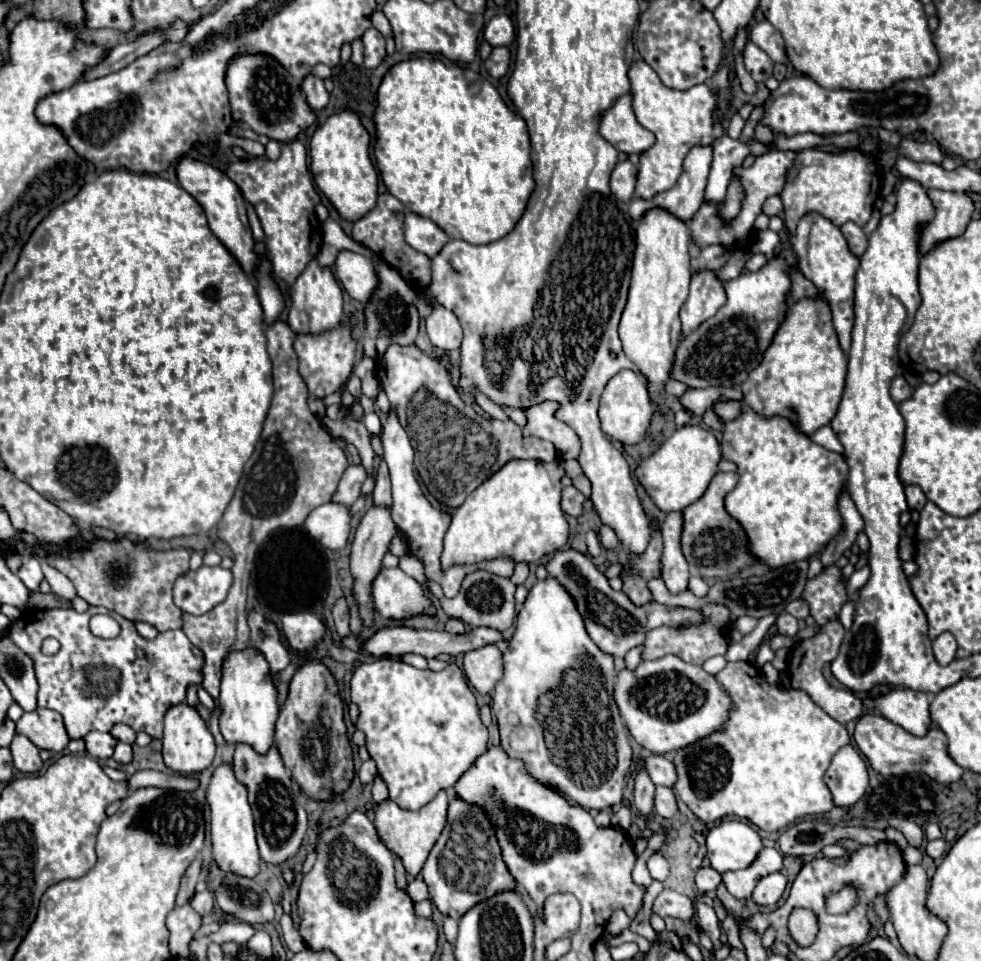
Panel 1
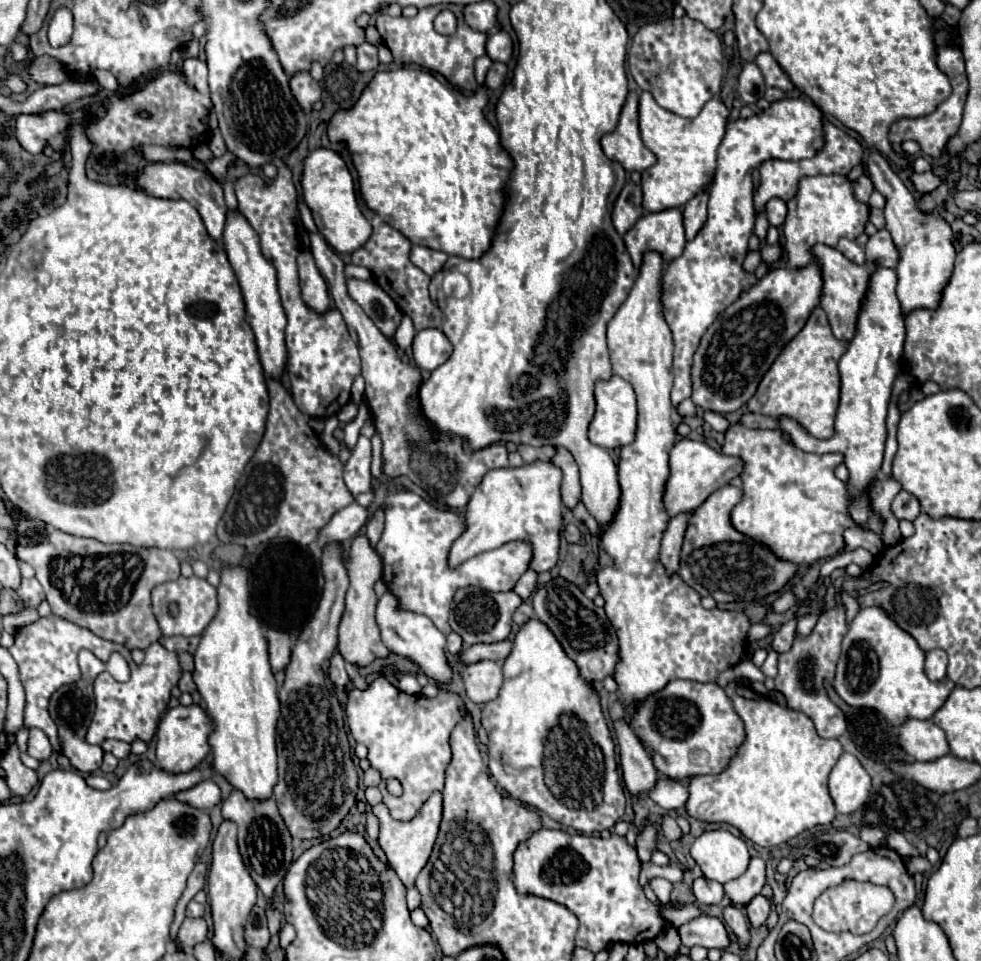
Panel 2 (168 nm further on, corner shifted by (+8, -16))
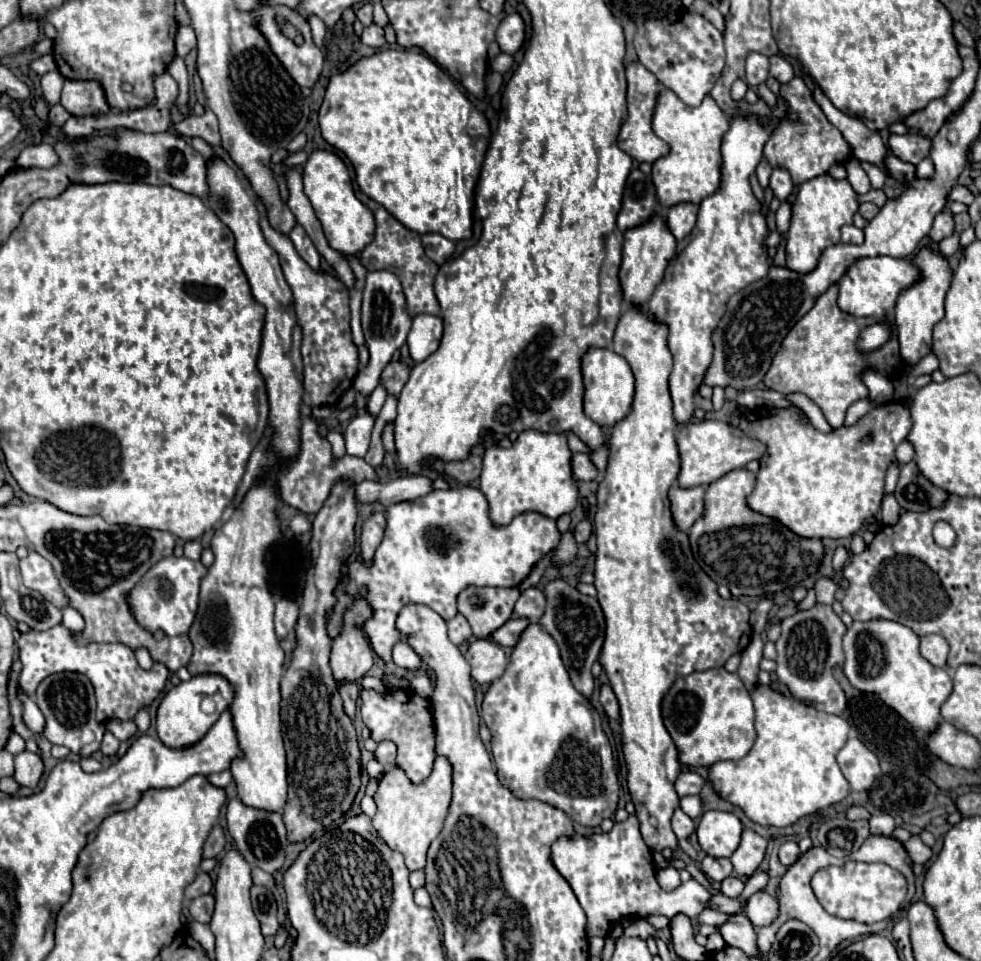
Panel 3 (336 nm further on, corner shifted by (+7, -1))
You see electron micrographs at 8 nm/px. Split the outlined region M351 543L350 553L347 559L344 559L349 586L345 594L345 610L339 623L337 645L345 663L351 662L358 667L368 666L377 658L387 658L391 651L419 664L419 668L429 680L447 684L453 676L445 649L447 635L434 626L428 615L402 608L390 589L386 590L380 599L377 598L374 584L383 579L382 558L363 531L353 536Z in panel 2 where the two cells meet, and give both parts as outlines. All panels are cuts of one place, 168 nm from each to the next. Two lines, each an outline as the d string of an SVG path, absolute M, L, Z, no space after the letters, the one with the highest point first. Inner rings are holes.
M363 531L353 536L351 543L350 553L347 559L344 559L349 586L345 594L345 610L338 628L337 650L344 657L345 663L351 662L363 667L377 658L387 658L389 654L388 648L382 643L380 629L375 619L375 608L379 598L376 597L374 584L383 579L383 565L376 547L370 544L370 539Z
M386 590L377 602L375 619L380 629L382 643L389 651L405 656L419 664L419 668L427 675L428 679L448 683L453 676L451 663L447 659L447 635L442 634L428 615L418 614L402 608L398 598Z

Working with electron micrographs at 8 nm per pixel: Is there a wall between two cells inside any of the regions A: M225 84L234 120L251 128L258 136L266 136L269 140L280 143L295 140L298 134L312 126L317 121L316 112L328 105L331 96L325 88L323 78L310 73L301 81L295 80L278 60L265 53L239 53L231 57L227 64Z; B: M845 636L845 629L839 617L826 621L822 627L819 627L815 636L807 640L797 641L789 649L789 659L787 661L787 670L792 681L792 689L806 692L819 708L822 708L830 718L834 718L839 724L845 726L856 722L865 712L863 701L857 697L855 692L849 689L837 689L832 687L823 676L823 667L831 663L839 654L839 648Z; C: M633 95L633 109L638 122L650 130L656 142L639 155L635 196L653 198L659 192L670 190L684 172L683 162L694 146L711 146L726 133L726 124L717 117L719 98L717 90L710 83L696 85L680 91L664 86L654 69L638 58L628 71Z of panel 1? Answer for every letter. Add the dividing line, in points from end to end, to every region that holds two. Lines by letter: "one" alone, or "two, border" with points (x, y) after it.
A: two, border (301, 81), (301, 91), (307, 104), (315, 112)
B: one
C: one

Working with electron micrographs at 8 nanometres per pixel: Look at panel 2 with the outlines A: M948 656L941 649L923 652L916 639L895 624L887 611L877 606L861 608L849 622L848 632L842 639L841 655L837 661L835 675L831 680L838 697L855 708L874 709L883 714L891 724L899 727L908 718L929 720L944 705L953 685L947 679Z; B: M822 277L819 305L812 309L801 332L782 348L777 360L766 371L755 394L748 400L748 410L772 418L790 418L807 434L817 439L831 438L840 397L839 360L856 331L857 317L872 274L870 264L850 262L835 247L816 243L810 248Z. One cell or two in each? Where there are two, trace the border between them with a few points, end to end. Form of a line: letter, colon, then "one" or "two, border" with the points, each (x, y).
A: two, border (925, 653), (923, 668), (925, 674), (933, 681), (946, 679)
B: two, border (819, 305), (826, 314), (831, 333), (836, 338), (846, 342)

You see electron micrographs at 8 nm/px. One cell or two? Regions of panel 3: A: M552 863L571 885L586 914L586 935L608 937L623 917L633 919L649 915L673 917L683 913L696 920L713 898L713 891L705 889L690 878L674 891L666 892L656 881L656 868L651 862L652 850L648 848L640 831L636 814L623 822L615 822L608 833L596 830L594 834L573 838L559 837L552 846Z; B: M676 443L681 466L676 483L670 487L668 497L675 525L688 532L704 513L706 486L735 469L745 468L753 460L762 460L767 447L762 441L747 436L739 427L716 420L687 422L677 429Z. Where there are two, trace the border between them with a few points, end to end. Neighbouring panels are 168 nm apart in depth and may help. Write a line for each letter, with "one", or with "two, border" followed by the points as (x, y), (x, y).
A: one
B: two, border (676, 482), (683, 487), (695, 486), (697, 484), (705, 486)

